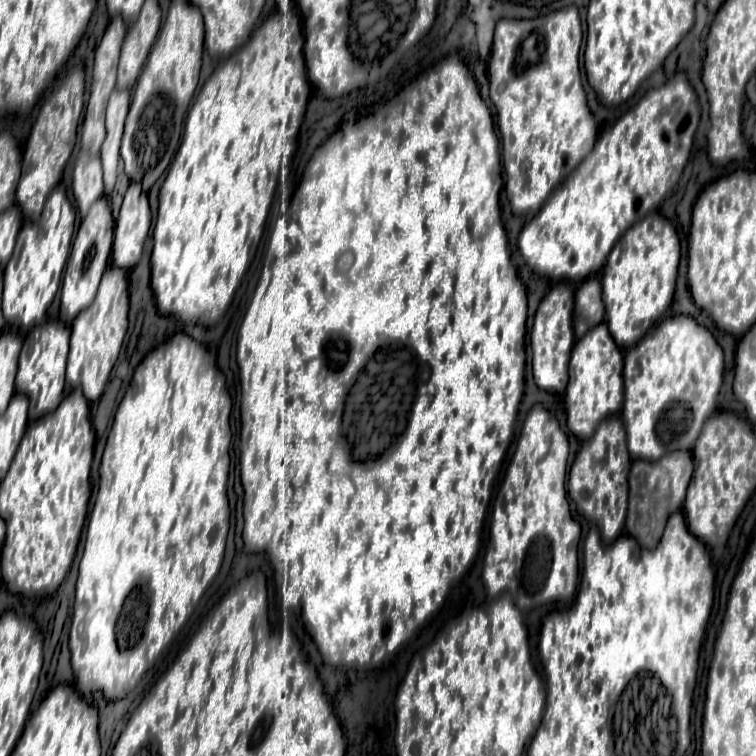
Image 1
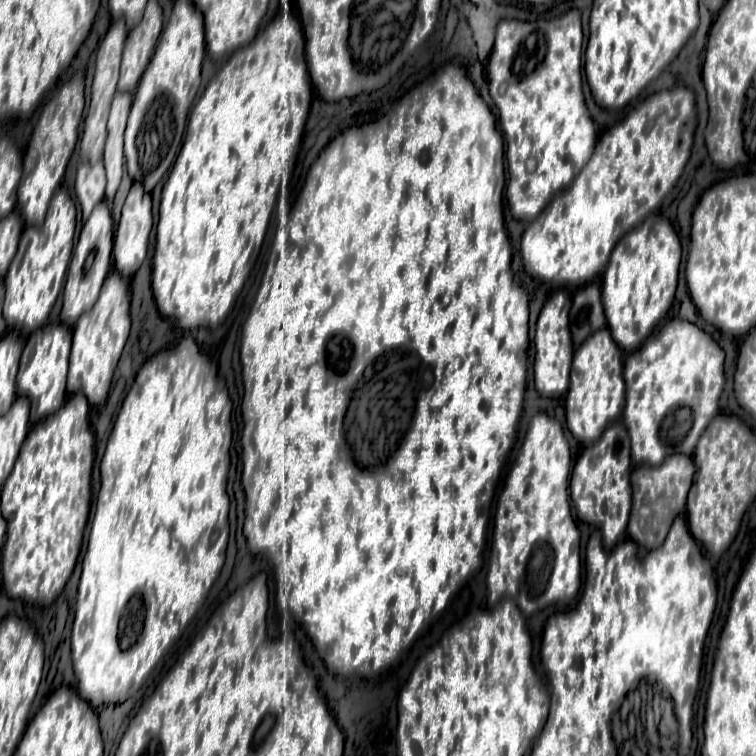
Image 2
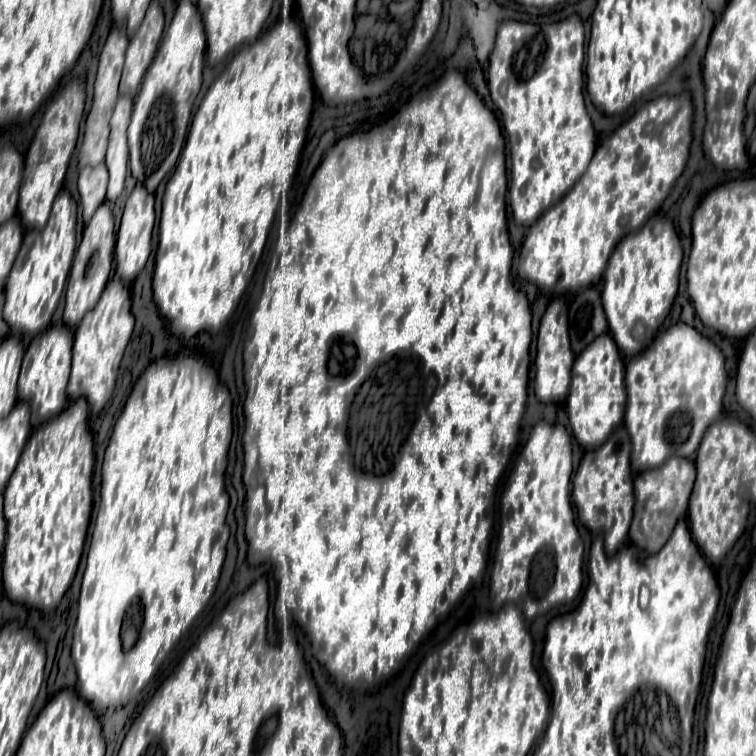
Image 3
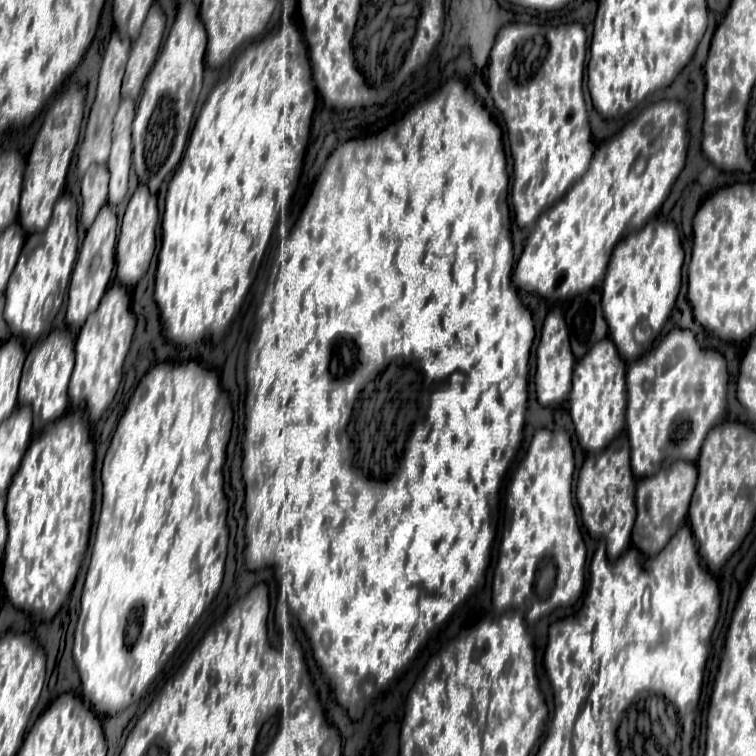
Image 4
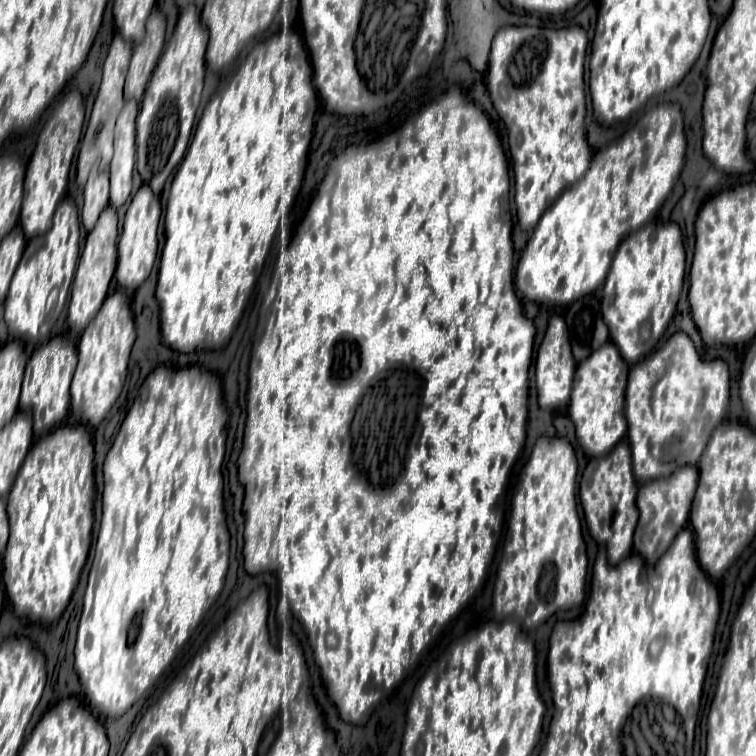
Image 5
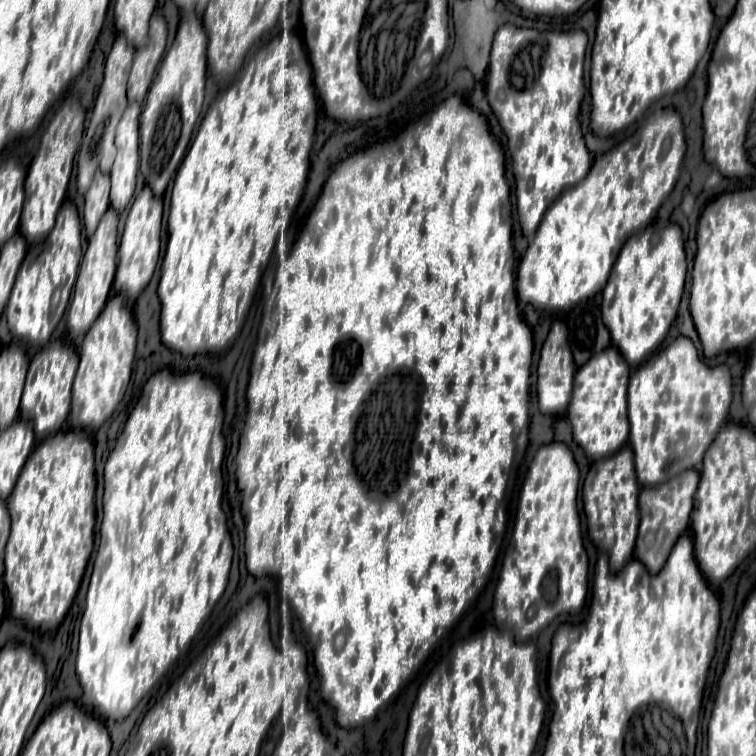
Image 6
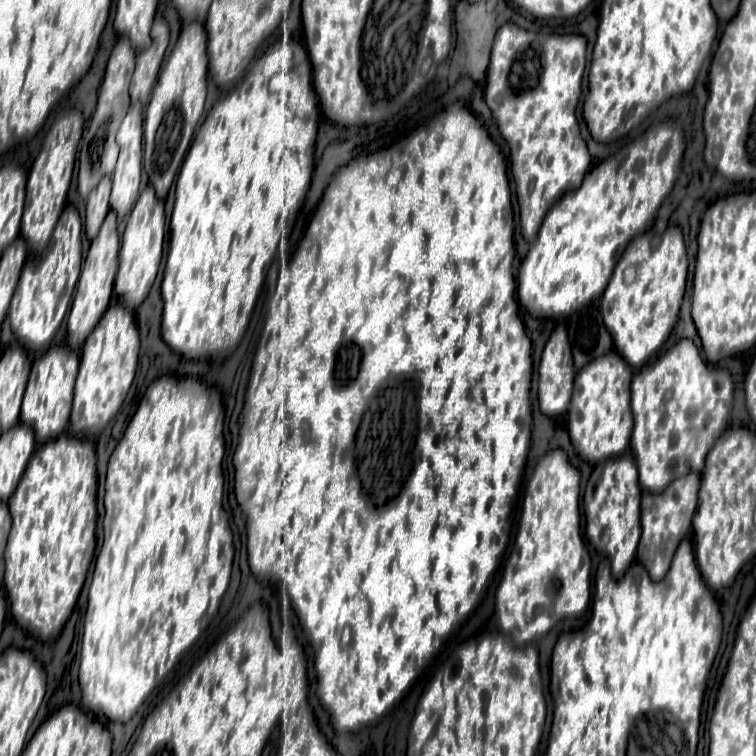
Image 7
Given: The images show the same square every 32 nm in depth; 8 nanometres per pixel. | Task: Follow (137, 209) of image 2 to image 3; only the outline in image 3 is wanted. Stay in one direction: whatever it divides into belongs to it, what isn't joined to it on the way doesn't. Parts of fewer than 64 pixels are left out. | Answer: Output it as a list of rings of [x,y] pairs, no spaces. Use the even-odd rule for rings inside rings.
[[[138,182],[132,190],[132,194],[126,200],[122,222],[116,236],[116,248],[114,248],[114,260],[116,260],[116,274],[122,282],[132,284],[138,272],[144,268],[150,250],[152,250],[152,230],[154,230],[154,198],[146,192],[146,188]]]

